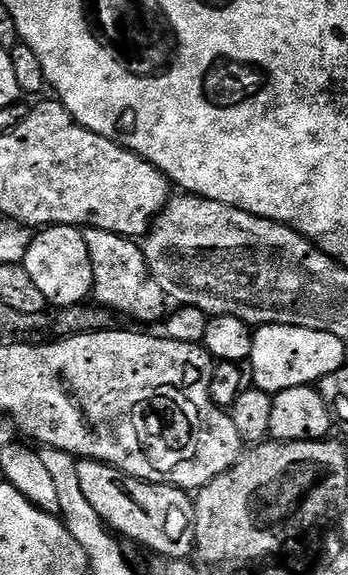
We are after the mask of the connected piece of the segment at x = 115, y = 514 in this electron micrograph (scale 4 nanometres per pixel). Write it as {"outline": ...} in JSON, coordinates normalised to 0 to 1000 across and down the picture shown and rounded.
{"outline":[[[227,798],[224,810],[233,854],[322,925],[339,927],[356,939],[379,937],[425,951],[445,965],[471,965],[489,972],[537,972],[557,960],[560,878],[552,863],[529,849],[385,833],[273,798]]]}

